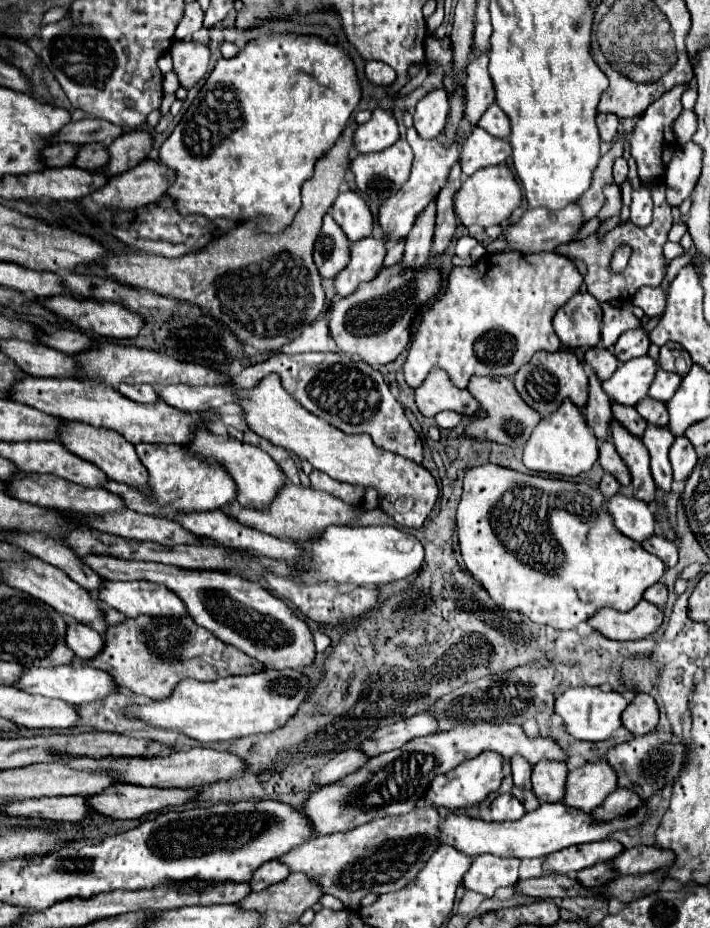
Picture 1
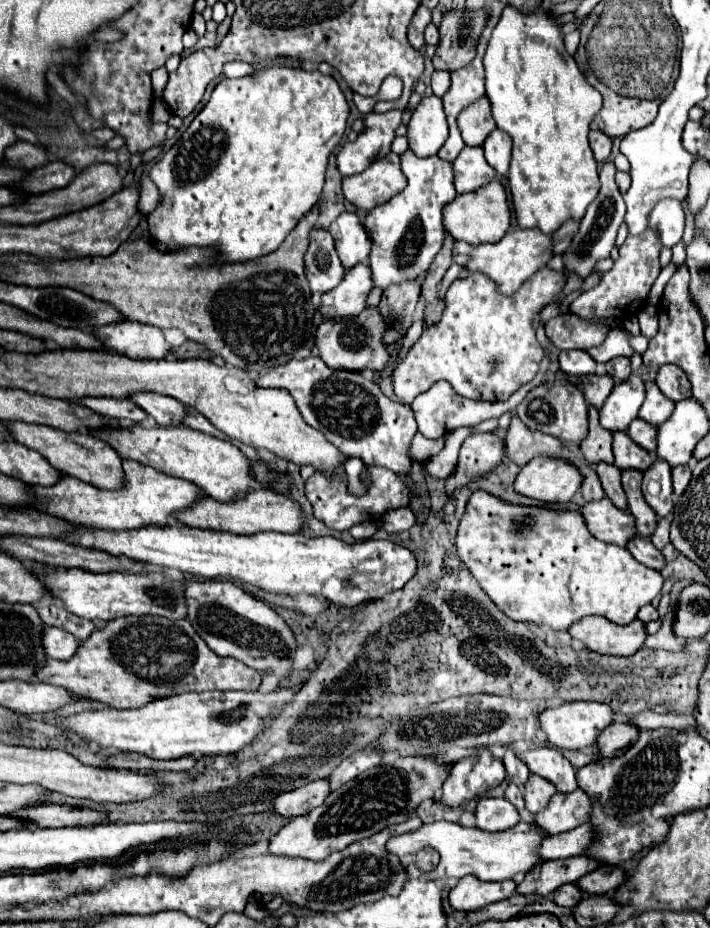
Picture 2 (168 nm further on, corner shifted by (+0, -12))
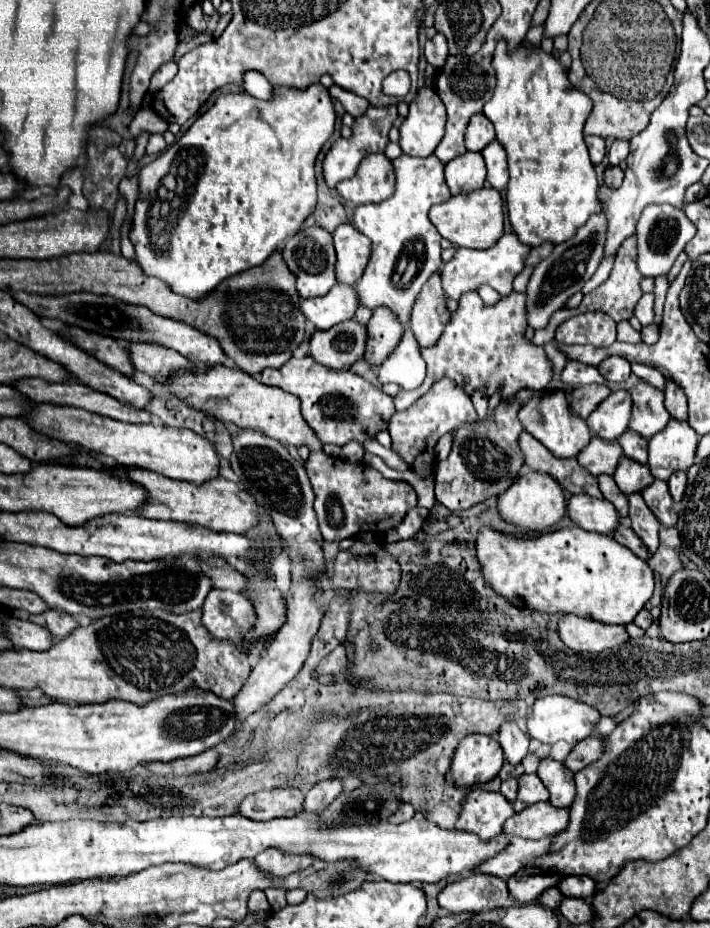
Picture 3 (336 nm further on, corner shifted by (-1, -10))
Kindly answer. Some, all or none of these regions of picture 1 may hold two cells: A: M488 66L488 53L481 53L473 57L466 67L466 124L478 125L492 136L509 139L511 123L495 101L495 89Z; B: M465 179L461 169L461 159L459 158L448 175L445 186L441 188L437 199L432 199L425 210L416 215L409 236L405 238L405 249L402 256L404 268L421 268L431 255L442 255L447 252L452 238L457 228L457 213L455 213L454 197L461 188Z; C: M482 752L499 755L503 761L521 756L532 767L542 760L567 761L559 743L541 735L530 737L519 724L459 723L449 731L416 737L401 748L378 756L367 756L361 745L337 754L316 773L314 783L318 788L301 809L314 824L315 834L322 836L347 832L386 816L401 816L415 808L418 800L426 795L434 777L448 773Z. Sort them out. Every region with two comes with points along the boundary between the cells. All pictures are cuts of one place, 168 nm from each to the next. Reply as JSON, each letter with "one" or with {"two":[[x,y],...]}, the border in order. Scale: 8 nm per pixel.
{"A":{"two":[[495,101],[481,114],[476,122],[477,124]]},"B":{"two":[[437,199],[434,232],[430,247],[431,254]]},"C":{"two":[[371,757],[356,771],[352,771],[332,783],[318,787]]}}

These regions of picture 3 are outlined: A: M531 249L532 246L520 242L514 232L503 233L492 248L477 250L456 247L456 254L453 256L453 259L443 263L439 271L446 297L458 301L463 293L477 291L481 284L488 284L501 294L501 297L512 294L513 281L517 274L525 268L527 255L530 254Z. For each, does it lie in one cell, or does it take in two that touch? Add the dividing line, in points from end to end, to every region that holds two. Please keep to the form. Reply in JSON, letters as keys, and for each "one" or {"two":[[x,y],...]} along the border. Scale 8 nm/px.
{"A":"one"}

